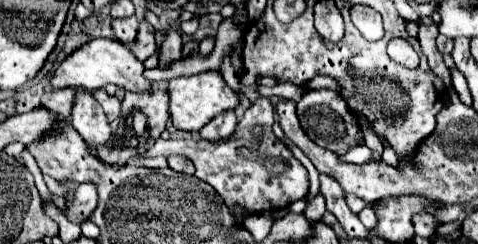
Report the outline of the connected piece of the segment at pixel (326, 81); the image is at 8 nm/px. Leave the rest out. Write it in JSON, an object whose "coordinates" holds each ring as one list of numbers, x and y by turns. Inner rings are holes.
{"coordinates":[[318,75,314,77,310,82,302,85,303,88,308,88,308,90,318,90,321,88,330,88,337,92,340,91,338,83,329,76]]}

